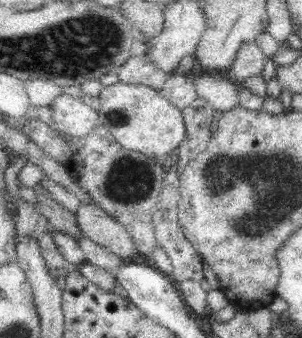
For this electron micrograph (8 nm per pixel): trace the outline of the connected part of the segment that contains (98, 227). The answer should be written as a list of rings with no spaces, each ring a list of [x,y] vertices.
[[[81,202],[75,216],[81,231],[94,243],[105,247],[127,263],[141,259],[132,236],[109,213],[94,203]]]

